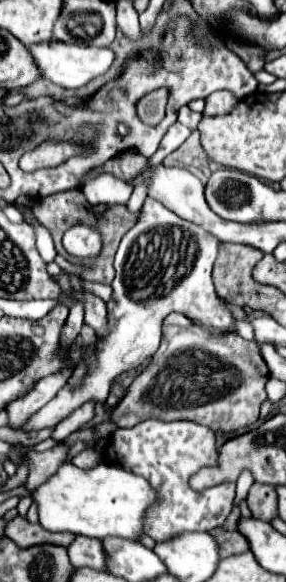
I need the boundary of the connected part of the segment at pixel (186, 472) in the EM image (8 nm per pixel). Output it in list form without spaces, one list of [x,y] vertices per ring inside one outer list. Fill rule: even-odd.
[[[142,421],[132,429],[116,429],[104,447],[104,461],[144,477],[154,493],[156,503],[144,513],[144,533],[154,541],[166,541],[182,531],[210,531],[220,527],[234,507],[234,483],[194,491],[188,485],[192,473],[214,467],[218,461],[216,433],[194,421]]]

